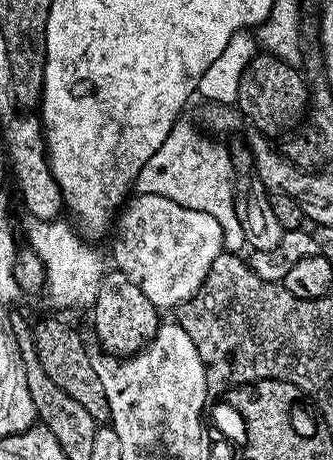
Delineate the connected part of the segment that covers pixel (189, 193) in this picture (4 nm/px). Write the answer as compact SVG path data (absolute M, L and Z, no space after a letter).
M187 119L177 121L170 135L166 135L166 143L162 143L162 147L150 155L150 163L146 163L144 170L136 177L134 189L137 194L162 195L182 203L182 207L214 216L223 229L225 250L239 254L247 244L234 207L236 182L232 171L232 156L227 148L223 149L218 142L211 141L216 139L197 125Z

